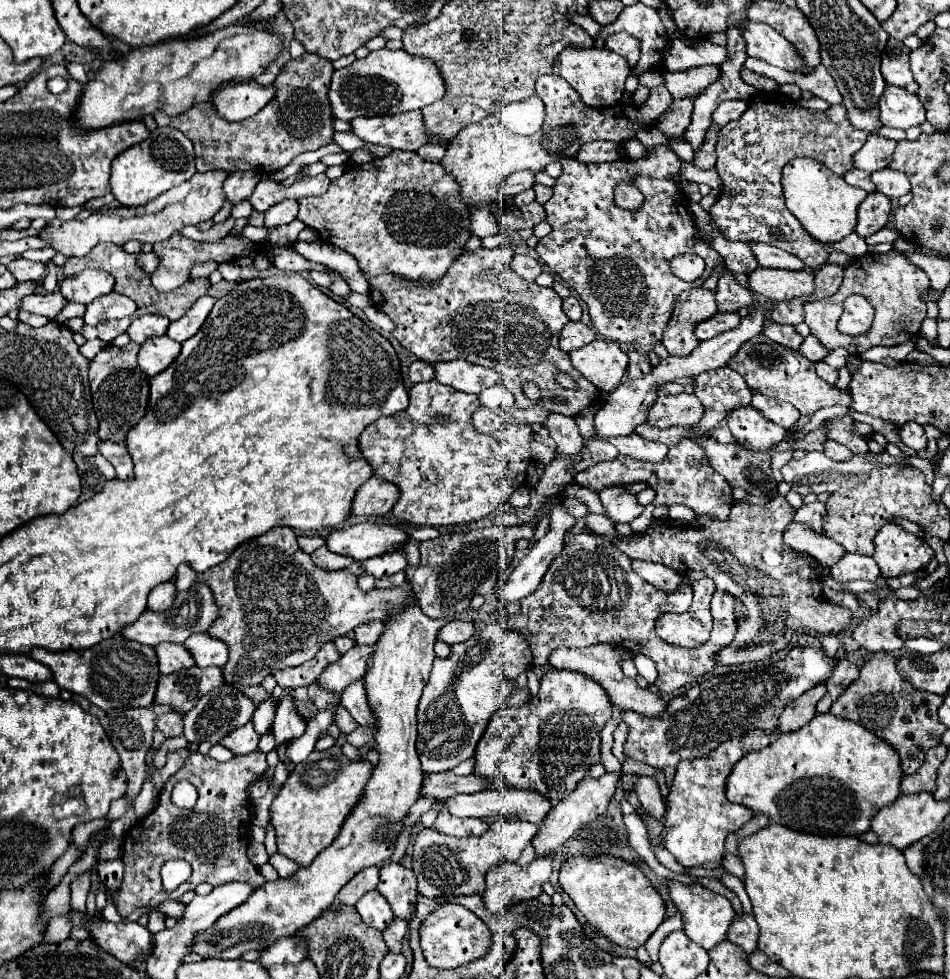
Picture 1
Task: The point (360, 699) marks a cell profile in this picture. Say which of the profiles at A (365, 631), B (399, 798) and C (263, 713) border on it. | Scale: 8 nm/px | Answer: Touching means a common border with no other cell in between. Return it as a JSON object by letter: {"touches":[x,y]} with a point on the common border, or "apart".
{"A":"apart","B":{"touches":[369,706]},"C":"apart"}

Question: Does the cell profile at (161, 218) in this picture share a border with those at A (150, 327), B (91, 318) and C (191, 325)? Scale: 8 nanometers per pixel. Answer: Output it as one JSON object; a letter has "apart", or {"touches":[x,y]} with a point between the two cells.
{"A":"apart","B":"apart","C":"apart"}

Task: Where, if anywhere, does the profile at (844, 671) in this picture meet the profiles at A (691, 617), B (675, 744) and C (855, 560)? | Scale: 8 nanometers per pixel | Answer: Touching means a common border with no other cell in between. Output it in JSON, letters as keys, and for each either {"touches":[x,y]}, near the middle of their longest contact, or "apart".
{"A":"apart","B":{"touches":[832,671]},"C":"apart"}

